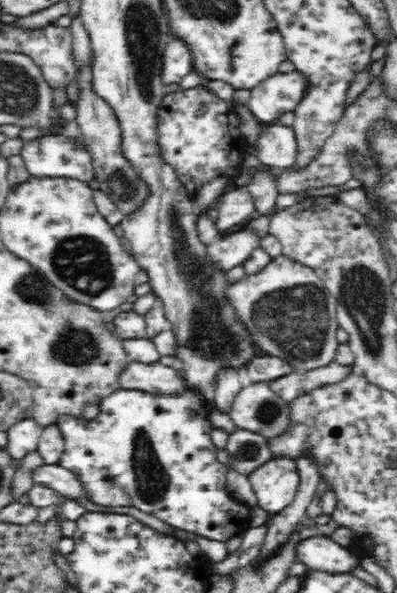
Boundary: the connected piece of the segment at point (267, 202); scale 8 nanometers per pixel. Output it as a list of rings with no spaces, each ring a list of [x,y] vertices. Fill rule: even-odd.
[[[267,168],[260,169],[254,179],[248,184],[254,196],[255,210],[266,221],[269,216],[276,213],[277,181]]]

